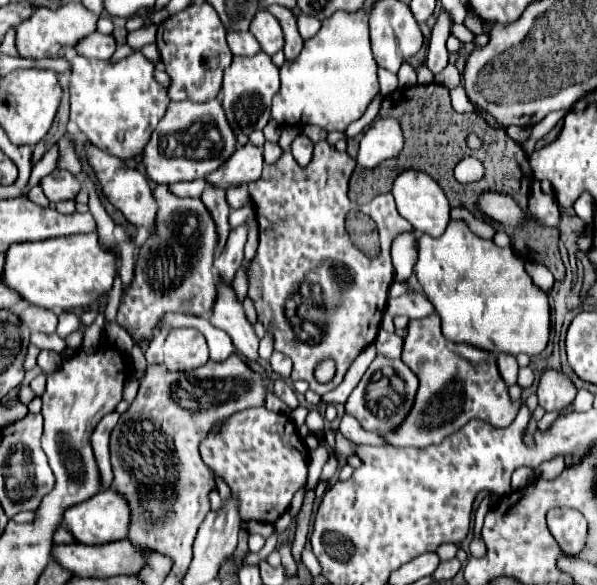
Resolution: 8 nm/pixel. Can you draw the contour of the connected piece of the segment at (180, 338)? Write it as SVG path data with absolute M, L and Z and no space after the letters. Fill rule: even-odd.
M171 329L165 339L165 367L169 371L187 371L205 365L209 349L197 329Z

